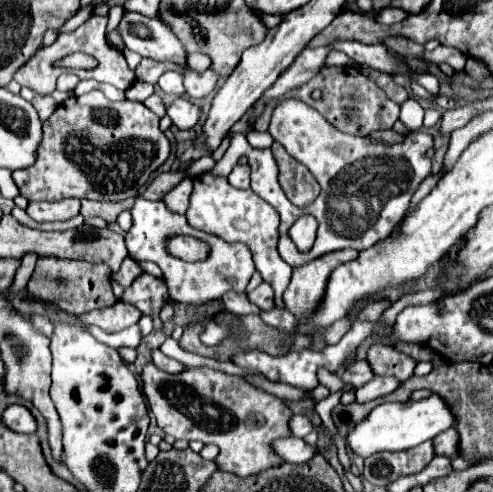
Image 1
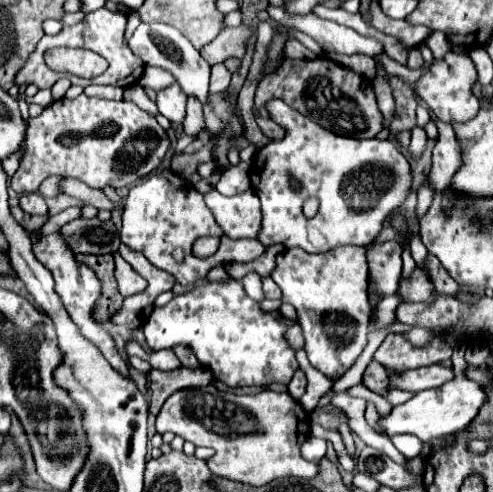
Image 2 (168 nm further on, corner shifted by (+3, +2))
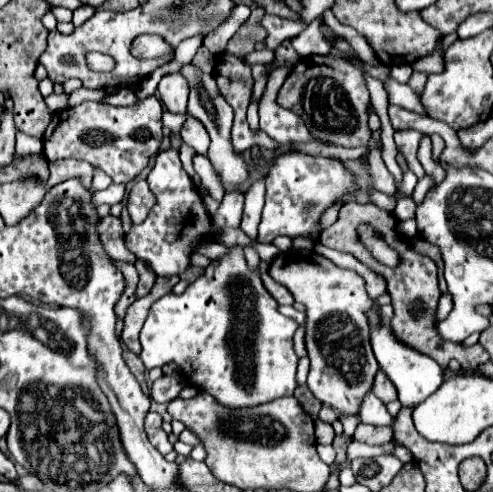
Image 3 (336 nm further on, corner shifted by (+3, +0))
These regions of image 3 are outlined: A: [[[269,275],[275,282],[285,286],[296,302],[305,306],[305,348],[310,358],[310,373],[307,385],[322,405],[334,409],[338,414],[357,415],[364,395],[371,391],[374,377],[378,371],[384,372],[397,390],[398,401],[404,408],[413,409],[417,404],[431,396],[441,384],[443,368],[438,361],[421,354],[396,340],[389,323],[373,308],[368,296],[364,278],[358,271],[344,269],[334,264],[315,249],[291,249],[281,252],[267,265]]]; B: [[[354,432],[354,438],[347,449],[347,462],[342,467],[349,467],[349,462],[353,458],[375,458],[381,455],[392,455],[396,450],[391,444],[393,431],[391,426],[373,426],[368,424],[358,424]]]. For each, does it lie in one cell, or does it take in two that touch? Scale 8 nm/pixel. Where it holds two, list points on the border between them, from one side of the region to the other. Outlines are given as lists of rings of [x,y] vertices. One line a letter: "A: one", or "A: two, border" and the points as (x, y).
A: two, border (372, 306), (366, 314), (370, 328), (369, 341), (371, 350), (379, 370)
B: two, border (355, 439), (371, 444), (390, 443)

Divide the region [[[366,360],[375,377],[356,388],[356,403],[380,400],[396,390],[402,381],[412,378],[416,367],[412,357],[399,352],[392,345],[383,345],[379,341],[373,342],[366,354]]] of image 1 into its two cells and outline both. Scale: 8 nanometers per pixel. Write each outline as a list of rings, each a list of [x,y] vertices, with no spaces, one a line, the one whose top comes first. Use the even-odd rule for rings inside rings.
[[[379,341],[373,342],[366,354],[366,360],[375,376],[390,376],[400,381],[412,378],[416,367],[412,357],[399,352],[392,345],[383,345]]]
[[[375,376],[369,382],[356,388],[356,403],[367,403],[369,401],[386,396],[396,390],[402,383],[395,377]]]

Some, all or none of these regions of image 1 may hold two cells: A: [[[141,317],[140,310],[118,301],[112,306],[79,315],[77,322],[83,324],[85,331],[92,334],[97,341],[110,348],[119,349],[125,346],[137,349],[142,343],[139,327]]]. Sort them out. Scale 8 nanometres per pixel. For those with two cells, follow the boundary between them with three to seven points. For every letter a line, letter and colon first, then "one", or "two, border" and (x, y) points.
A: two, border (138, 324), (134, 323), (116, 332), (108, 332), (90, 324), (84, 326)

